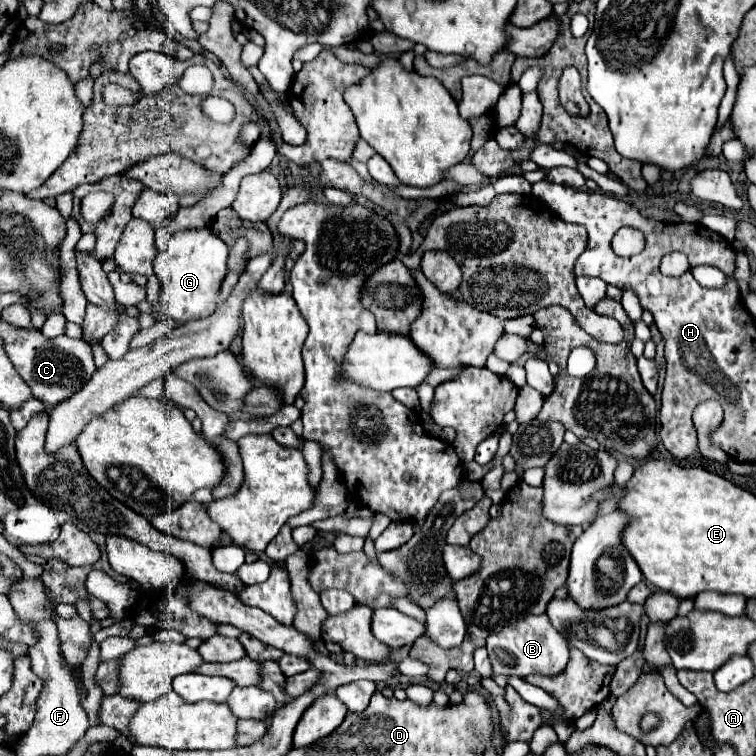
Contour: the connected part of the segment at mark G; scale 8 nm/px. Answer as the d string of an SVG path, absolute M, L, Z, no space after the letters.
M211 229L179 231L171 237L167 253L157 255L155 275L161 281L159 301L163 311L177 323L205 319L219 307L219 289L227 275L229 247Z

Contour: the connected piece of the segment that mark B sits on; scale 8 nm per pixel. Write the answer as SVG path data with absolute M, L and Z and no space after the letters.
M529 615L517 623L505 625L499 633L491 633L487 637L487 651L493 665L495 675L517 675L527 677L533 673L539 675L557 675L565 669L569 661L569 647L567 639L553 629L549 617L543 615Z

